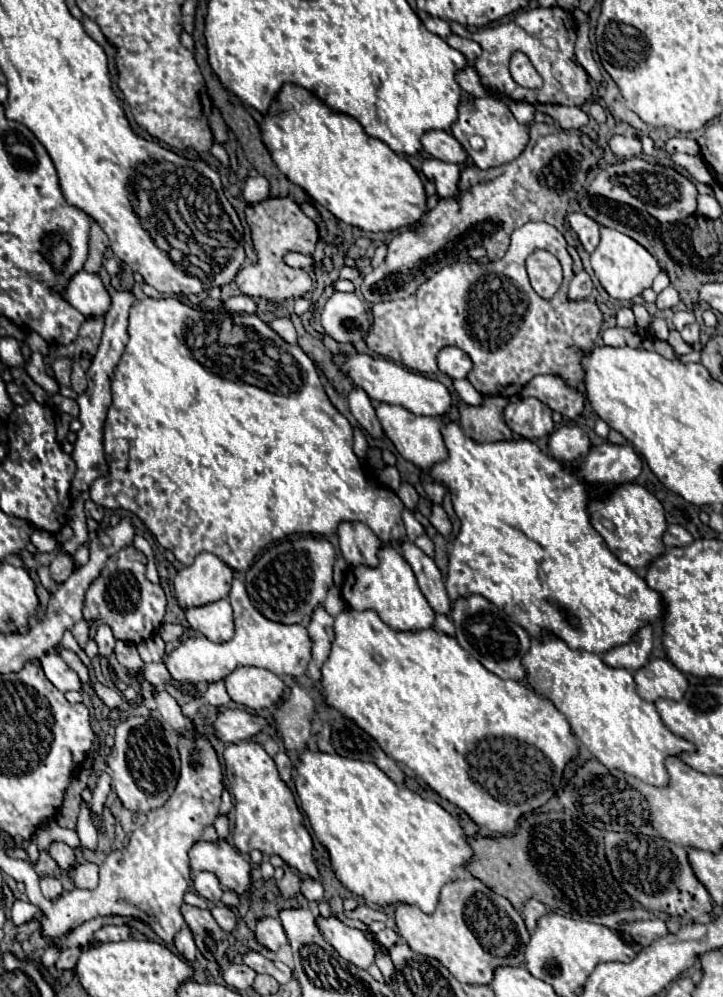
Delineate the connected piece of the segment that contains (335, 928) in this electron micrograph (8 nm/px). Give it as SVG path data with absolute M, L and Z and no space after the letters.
M317 916L317 928L321 936L351 964L369 968L375 962L375 950L371 940L357 928L347 926L337 916Z

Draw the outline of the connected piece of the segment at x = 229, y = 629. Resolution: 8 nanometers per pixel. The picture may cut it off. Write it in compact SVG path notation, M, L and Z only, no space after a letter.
M227 600L185 608L185 616L189 626L211 642L227 642L233 638L233 612Z

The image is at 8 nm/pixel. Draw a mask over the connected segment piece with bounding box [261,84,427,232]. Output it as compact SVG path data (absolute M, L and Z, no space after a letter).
M293 84L283 86L261 124L261 134L277 168L293 184L301 186L313 198L313 202L327 208L337 220L365 232L391 232L399 228L415 230L419 224L423 224L423 218L427 214L427 194L413 166L381 140L367 136L355 118L331 112L319 98L315 98L307 90Z

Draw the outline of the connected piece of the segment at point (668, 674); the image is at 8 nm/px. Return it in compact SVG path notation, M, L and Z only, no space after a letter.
M663 658L649 660L643 668L633 672L633 676L637 682L637 694L647 702L655 702L657 698L679 700L687 690L685 674Z

